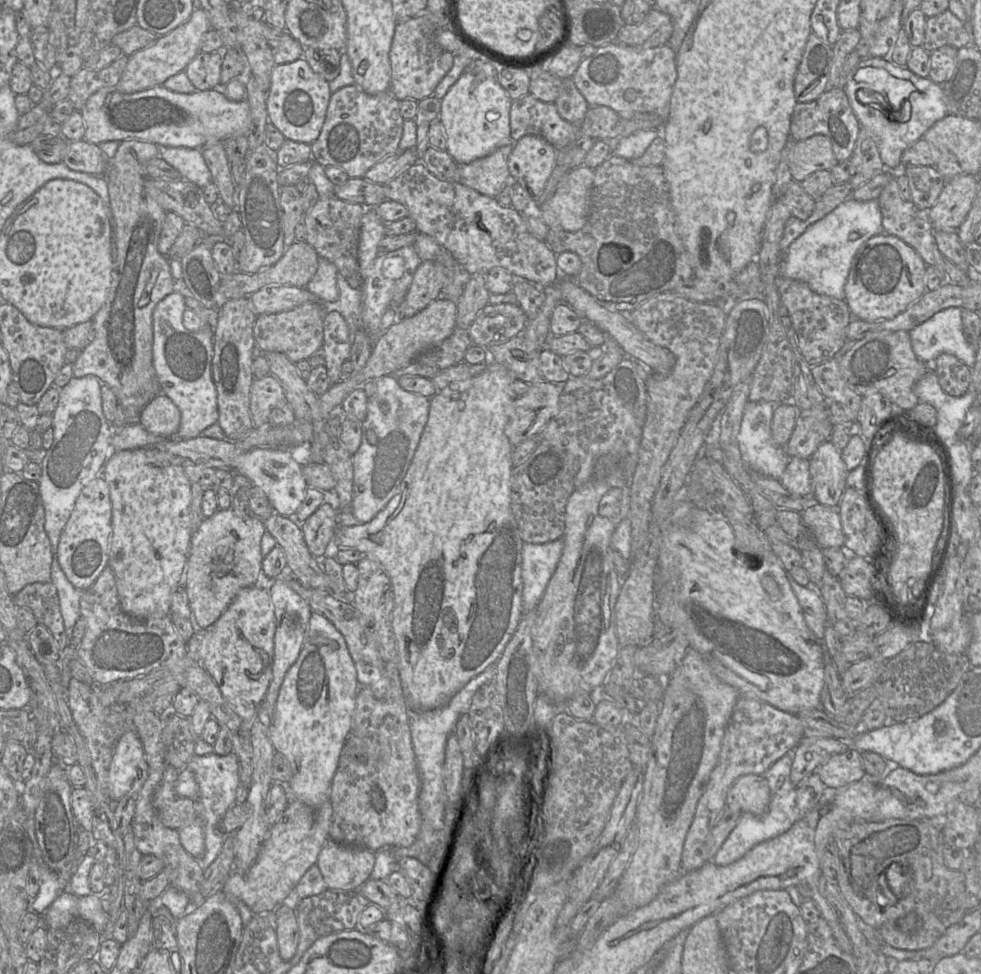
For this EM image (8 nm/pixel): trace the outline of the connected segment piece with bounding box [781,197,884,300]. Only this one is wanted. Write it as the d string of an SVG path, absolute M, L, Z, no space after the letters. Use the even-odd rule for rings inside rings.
M849 197L810 225L783 252L781 276L805 282L817 294L845 300L844 287L857 251L871 237L881 233L884 228L878 200L858 201Z

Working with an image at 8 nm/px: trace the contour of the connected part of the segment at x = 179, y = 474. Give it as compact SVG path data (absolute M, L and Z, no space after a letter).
M154 447L112 451L101 475L110 488L112 535L108 565L113 569L121 607L136 619L169 616L171 596L188 559L191 532L191 482L184 468L171 465Z

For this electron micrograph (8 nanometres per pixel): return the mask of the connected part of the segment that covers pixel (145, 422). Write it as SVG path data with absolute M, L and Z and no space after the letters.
M163 393L154 397L141 411L141 425L159 437L174 436L180 426L181 413L175 403Z

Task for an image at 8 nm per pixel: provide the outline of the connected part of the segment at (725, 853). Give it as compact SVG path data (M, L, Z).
M795 748L788 751L763 774L771 791L768 810L761 816L755 816L749 812L742 813L736 826L711 860L715 865L726 866L739 860L757 844L775 838L788 831L800 818L800 812L796 804L796 787L790 780L794 751Z

